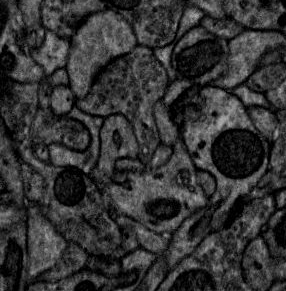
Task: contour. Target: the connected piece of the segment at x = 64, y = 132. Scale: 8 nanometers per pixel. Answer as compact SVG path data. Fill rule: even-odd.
M39 108L31 127L33 146L57 143L82 152L91 141L89 130L81 122L65 116L56 116L51 109Z

